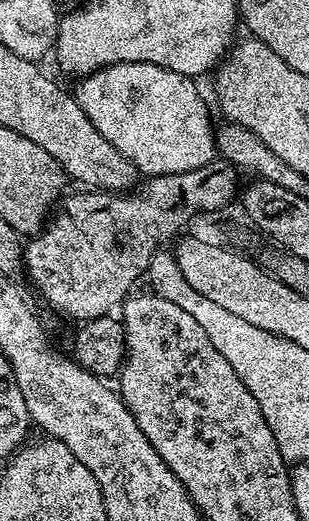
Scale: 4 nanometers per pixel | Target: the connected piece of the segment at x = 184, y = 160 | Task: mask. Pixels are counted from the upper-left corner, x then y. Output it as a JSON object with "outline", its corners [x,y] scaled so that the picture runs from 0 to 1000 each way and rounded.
{"outline":[[[434,119],[430,123],[356,123],[314,138],[282,140],[239,182],[252,203],[304,234],[304,250],[382,288],[408,305],[427,309],[443,332],[469,340],[524,334],[576,334],[602,326],[641,326],[702,305],[693,232],[673,225],[673,207],[634,171],[638,155],[618,146],[592,146],[524,127]]]}

